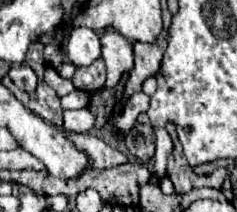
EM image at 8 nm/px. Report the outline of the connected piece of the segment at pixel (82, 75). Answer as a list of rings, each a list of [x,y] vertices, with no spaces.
[[[98,58],[96,62],[92,62],[90,66],[82,66],[76,68],[76,74],[72,78],[72,84],[78,90],[100,90],[104,86],[106,80],[106,68],[104,68],[104,60]]]

